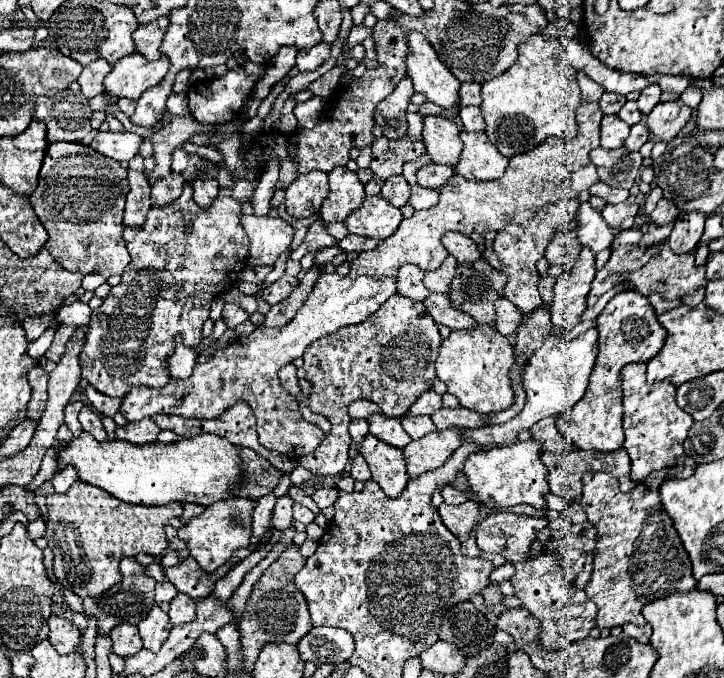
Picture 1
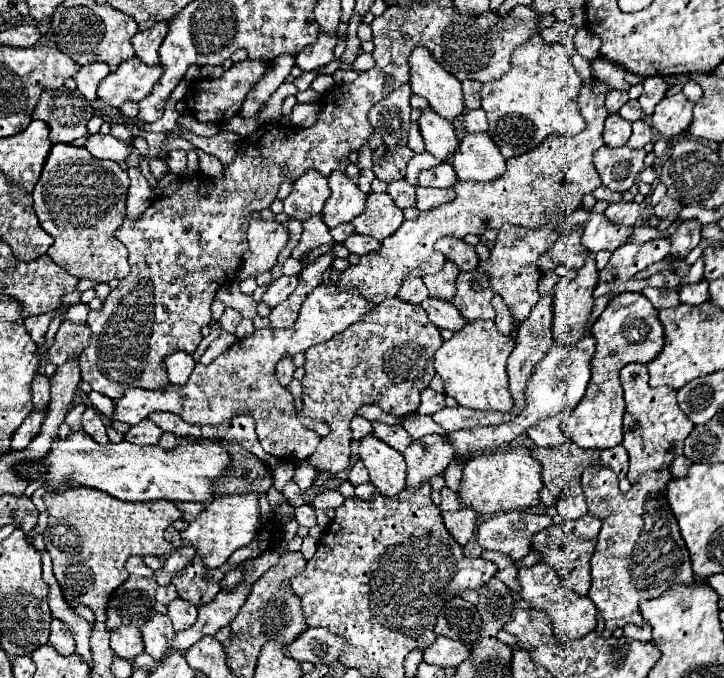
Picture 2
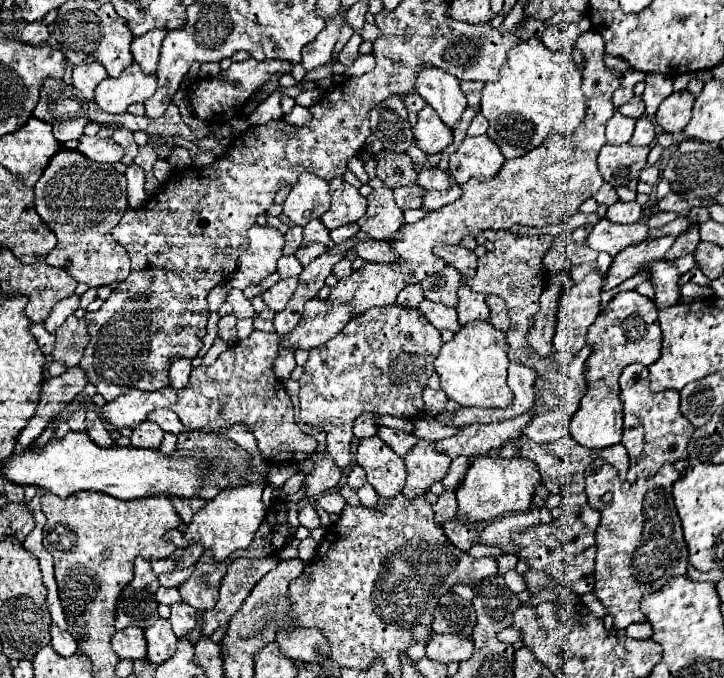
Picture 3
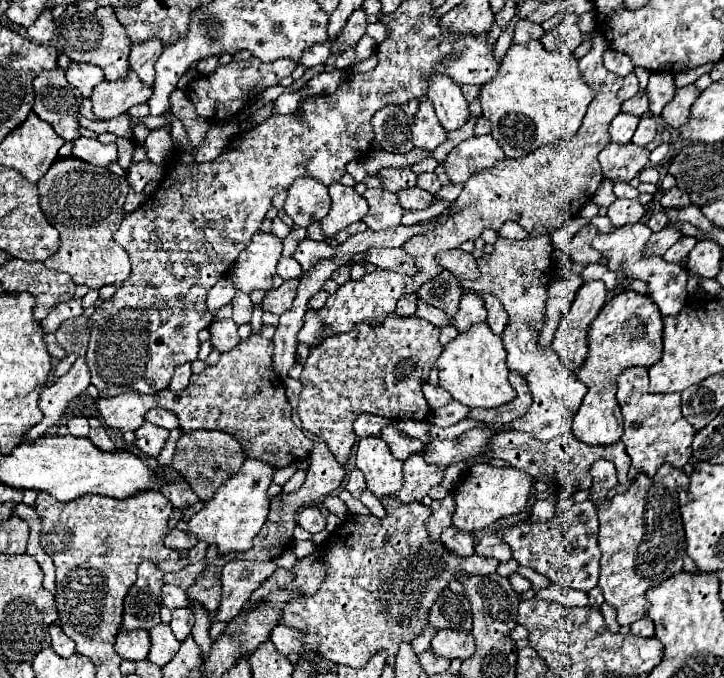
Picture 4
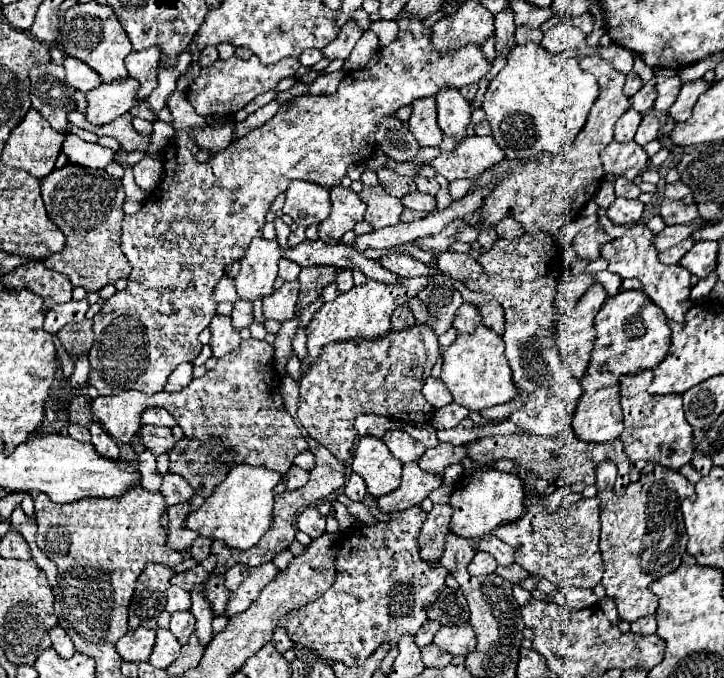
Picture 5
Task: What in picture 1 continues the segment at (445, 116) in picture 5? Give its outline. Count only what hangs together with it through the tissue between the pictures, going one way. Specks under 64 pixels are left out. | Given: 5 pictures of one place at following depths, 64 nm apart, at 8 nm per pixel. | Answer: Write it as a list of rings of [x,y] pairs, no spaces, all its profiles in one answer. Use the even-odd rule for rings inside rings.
[[[408,32],[408,76],[412,76],[414,90],[424,94],[430,102],[436,102],[444,108],[458,102],[460,82],[448,72],[434,48],[428,44],[424,34]]]

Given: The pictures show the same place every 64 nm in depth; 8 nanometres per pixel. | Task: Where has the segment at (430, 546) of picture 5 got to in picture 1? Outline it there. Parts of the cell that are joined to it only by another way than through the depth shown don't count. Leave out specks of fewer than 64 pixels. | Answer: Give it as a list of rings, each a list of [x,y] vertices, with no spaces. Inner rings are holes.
[[[444,486],[442,496],[444,496],[444,502],[446,504],[460,504],[460,502],[466,502],[468,500],[468,492],[460,492],[454,486]]]

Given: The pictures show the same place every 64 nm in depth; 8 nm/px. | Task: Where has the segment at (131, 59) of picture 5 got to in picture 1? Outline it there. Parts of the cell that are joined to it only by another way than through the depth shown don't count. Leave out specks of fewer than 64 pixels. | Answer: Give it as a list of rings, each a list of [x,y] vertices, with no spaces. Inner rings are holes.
[[[168,16],[154,20],[150,24],[140,24],[132,34],[136,50],[142,52],[148,60],[156,60],[160,56],[160,44],[162,44],[168,24],[170,24]]]

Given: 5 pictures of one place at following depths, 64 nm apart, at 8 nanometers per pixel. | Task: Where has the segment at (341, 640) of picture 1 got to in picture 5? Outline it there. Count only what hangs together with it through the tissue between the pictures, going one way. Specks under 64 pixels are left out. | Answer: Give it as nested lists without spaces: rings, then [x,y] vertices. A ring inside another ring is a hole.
[[[276,628],[276,630],[274,630],[274,638],[272,638],[272,642],[274,642],[276,650],[282,652],[282,654],[294,646],[294,642],[292,642],[290,636],[288,636],[288,630],[284,630],[284,628]]]

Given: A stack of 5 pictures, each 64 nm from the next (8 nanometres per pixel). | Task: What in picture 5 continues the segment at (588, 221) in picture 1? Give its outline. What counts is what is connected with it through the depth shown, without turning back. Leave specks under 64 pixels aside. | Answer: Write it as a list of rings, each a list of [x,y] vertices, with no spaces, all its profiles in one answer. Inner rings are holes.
[[[634,224],[628,232],[620,238],[614,238],[600,246],[600,254],[608,260],[608,270],[620,274],[622,278],[638,278],[642,282],[642,292],[664,310],[666,318],[676,320],[678,324],[684,322],[684,312],[692,306],[690,302],[690,272],[680,264],[666,266],[658,260],[656,248],[652,248],[652,230],[644,224]]]

